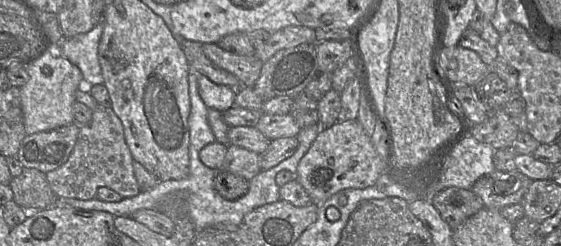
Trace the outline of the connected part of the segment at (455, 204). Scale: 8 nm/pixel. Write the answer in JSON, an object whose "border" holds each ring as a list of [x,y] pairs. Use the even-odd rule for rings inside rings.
{"border":[[[458,187],[443,189],[430,201],[452,230],[484,208],[482,200],[471,189]]]}

